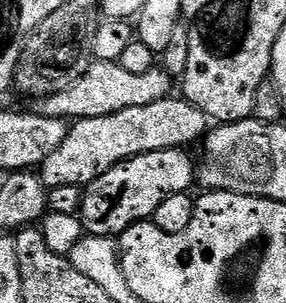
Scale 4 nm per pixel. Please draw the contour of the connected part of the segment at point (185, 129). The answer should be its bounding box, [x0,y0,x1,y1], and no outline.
[38,95,210,189]

